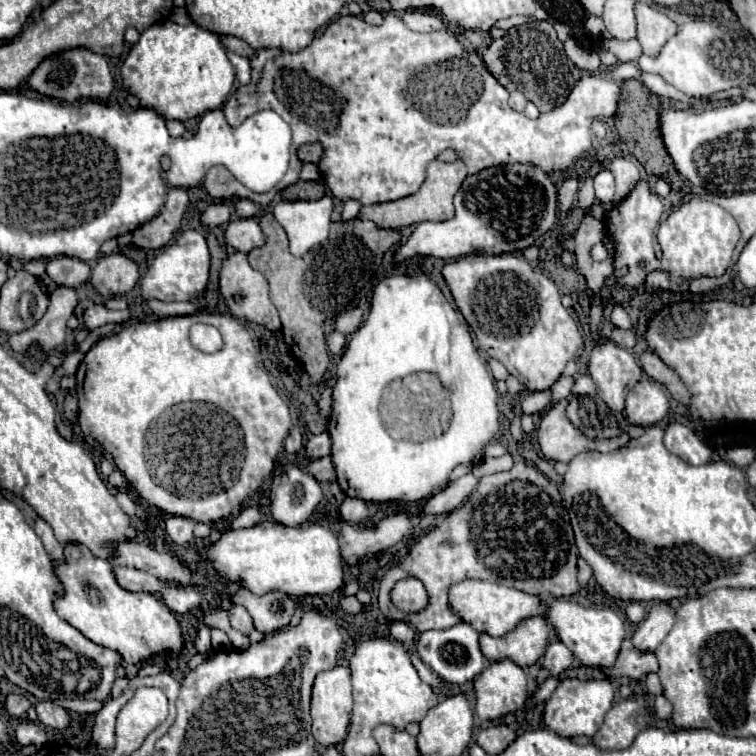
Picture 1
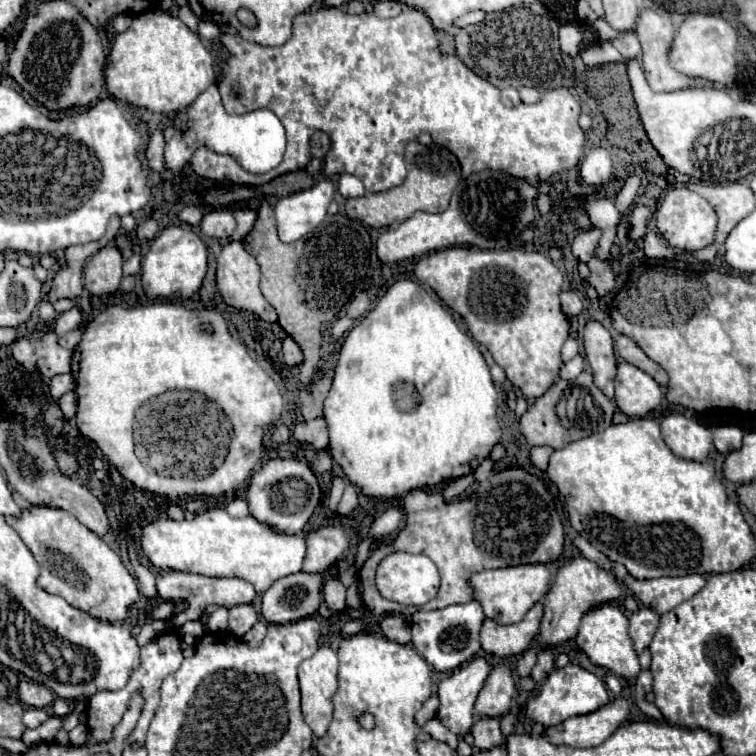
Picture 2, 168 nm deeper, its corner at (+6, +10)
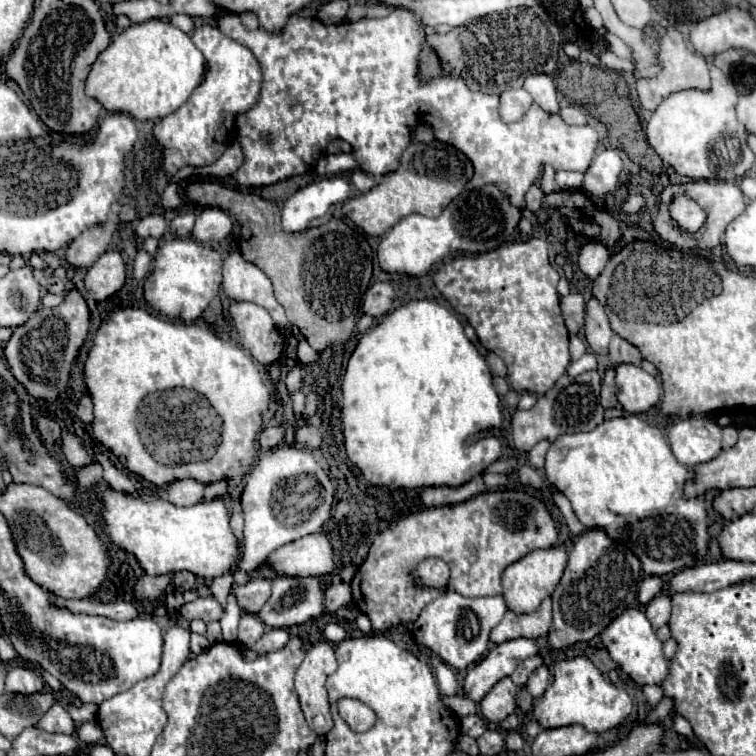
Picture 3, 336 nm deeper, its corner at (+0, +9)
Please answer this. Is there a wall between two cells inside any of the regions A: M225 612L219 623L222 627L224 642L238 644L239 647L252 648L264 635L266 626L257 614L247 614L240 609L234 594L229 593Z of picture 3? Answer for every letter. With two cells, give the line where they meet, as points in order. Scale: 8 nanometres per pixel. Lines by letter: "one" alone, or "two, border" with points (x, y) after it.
A: two, border (243, 612), (238, 621), (236, 642)

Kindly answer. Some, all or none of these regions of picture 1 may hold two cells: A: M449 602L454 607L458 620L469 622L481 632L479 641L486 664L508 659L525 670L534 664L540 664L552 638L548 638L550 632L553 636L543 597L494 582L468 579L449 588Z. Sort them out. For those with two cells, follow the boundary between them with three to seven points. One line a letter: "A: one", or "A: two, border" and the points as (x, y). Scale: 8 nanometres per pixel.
A: two, border (545, 614), (526, 618), (504, 635), (493, 636), (485, 632), (481, 633)

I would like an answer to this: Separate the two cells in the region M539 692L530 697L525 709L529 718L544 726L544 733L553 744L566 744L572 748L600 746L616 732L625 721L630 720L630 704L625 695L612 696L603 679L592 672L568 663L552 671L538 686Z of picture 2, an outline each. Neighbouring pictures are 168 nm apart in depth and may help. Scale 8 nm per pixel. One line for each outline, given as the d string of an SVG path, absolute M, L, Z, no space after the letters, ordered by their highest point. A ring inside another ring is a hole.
M572 663L566 664L563 668L555 667L545 681L539 684L538 689L537 695L529 698L528 707L525 704L525 709L529 718L544 728L562 724L574 716L594 712L612 698L603 679Z
M625 695L612 696L611 700L588 714L574 716L556 726L544 728L553 744L566 744L572 748L600 746L616 732L625 721L630 720L630 704Z

